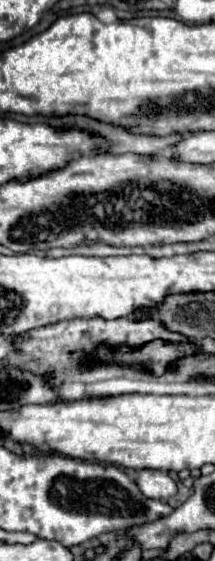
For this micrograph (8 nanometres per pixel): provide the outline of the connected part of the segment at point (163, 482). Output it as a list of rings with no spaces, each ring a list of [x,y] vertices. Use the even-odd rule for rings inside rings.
[[[141,470],[137,474],[137,486],[147,498],[155,500],[167,500],[177,494],[177,484],[175,480],[163,472],[163,470]]]

